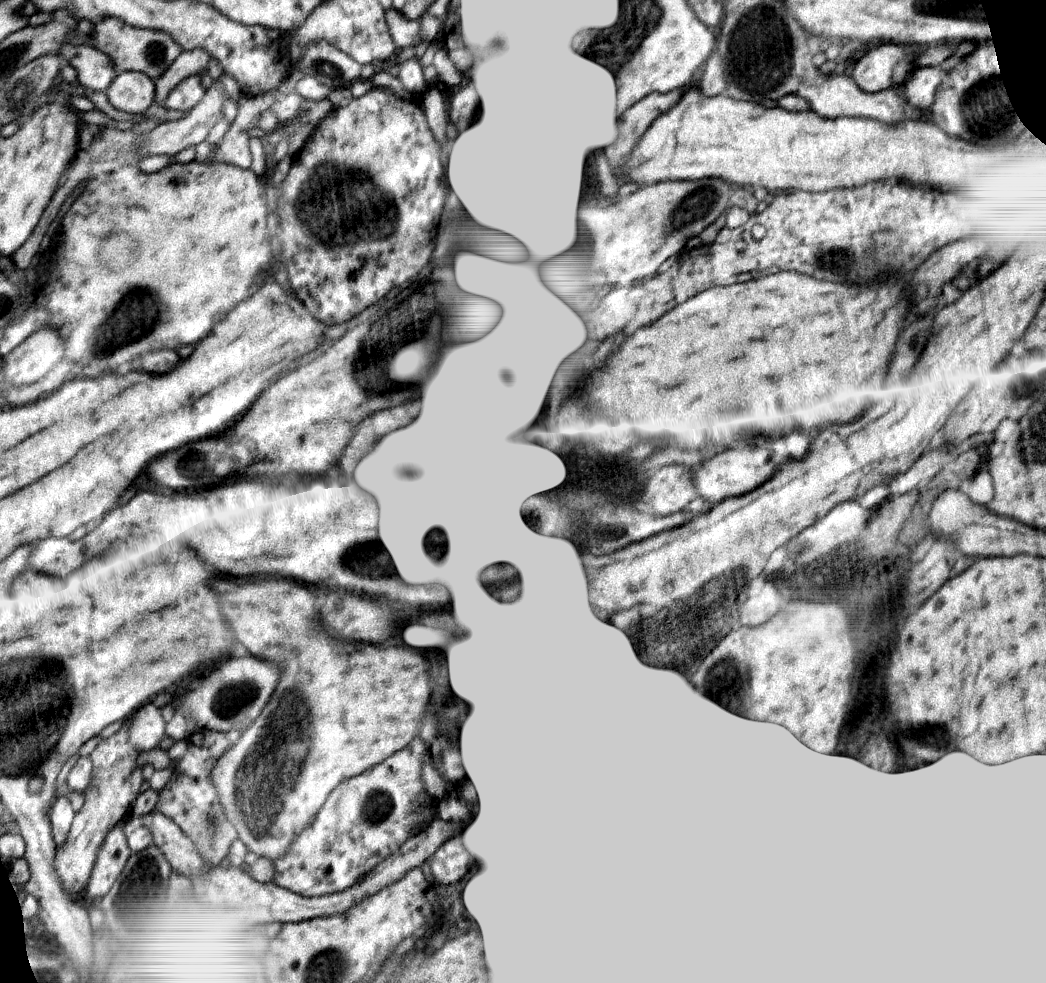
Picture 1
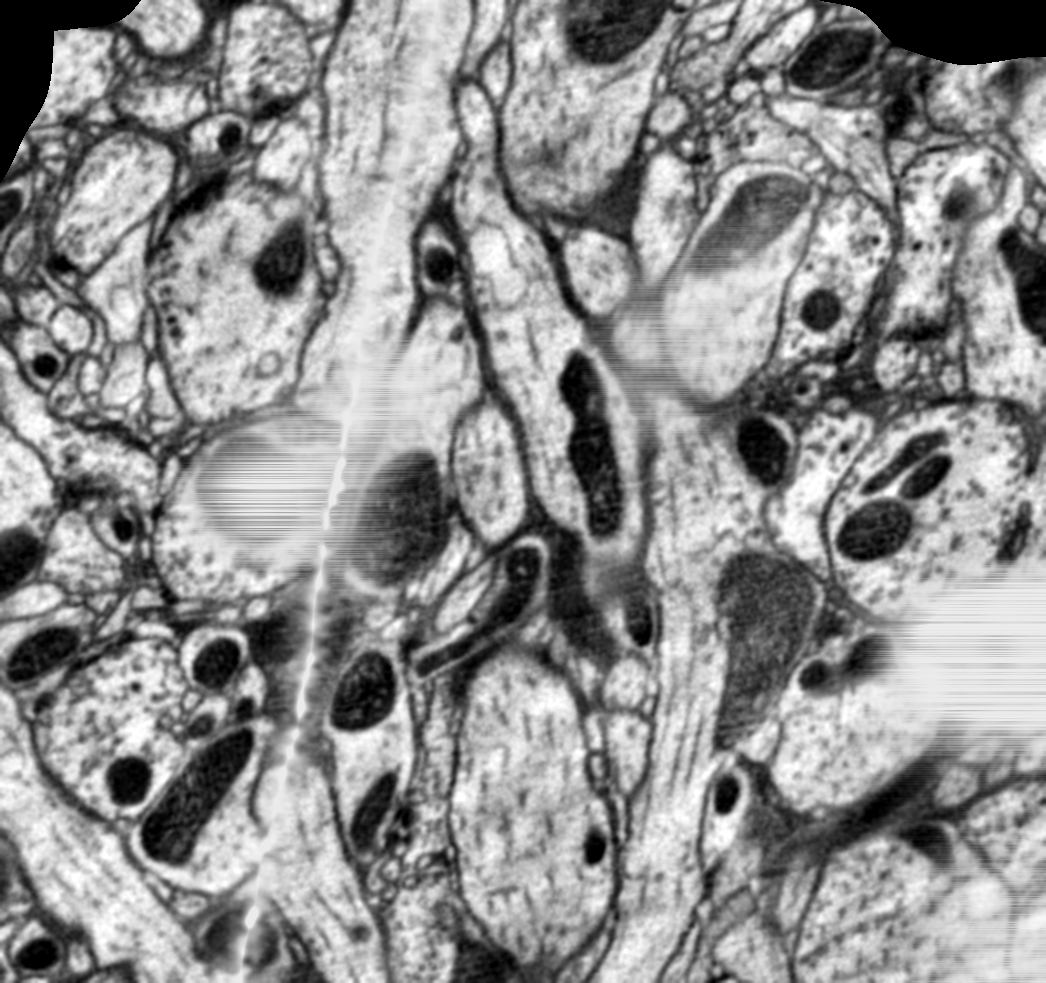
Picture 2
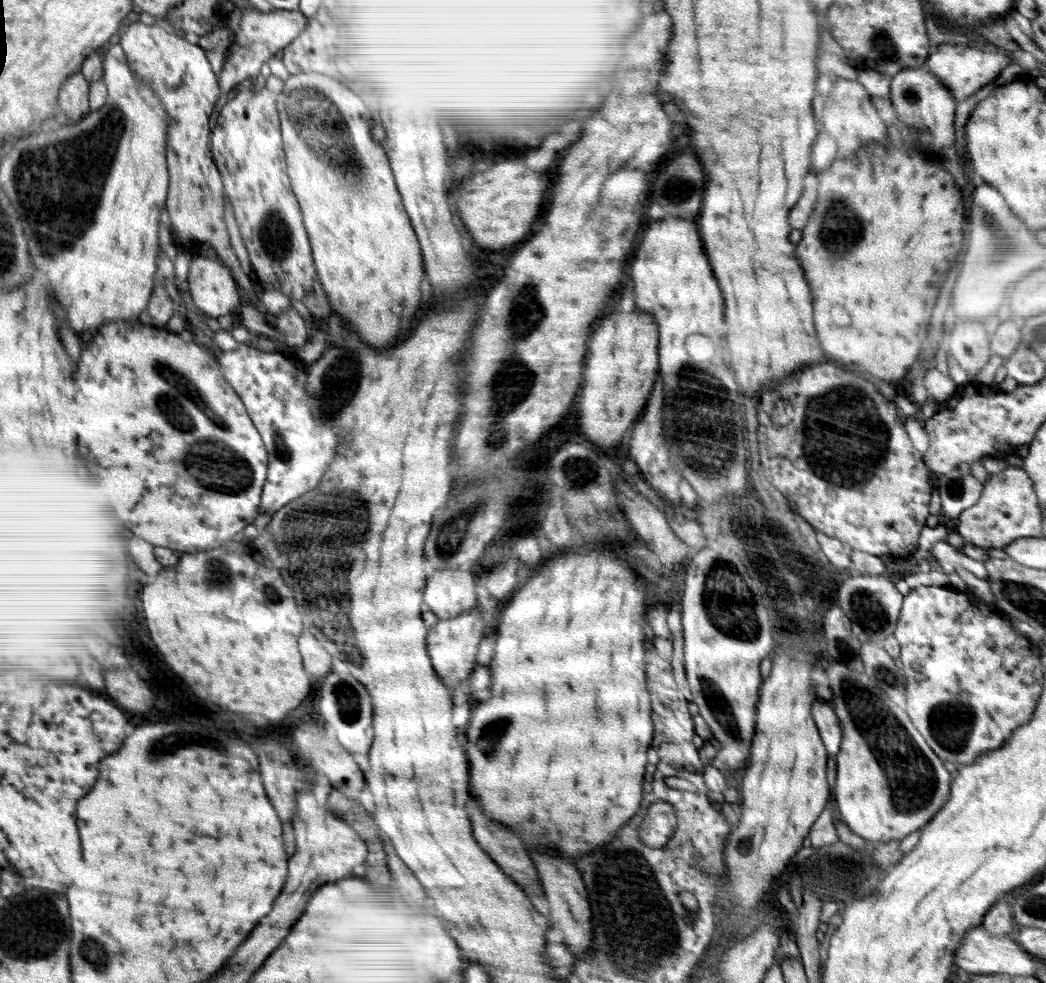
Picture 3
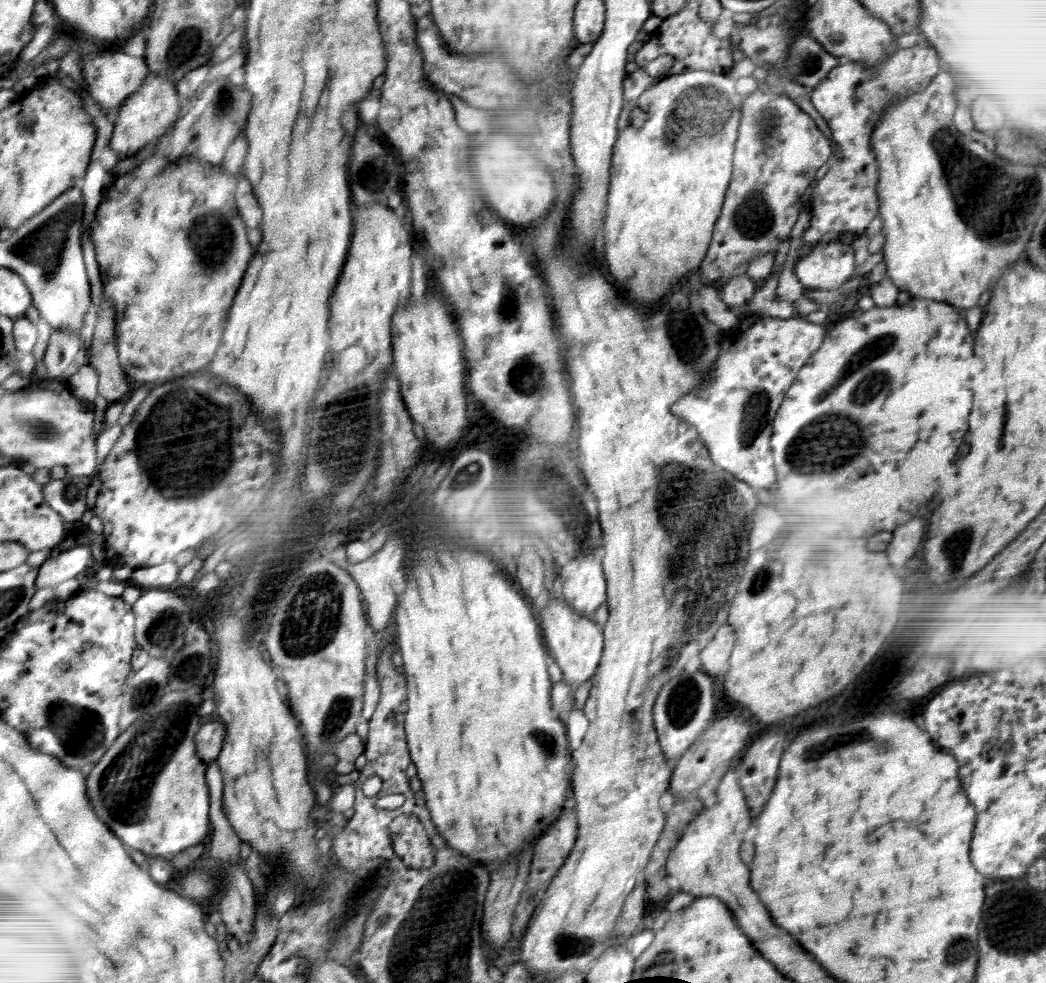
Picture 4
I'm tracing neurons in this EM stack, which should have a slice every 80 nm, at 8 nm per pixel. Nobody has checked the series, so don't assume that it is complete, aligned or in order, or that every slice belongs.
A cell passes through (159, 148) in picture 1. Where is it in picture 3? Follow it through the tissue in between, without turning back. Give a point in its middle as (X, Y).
(968, 343)

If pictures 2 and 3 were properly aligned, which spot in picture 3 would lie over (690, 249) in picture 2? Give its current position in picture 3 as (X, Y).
(388, 185)

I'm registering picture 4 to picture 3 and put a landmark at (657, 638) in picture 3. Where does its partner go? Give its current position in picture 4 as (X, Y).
(392, 658)

